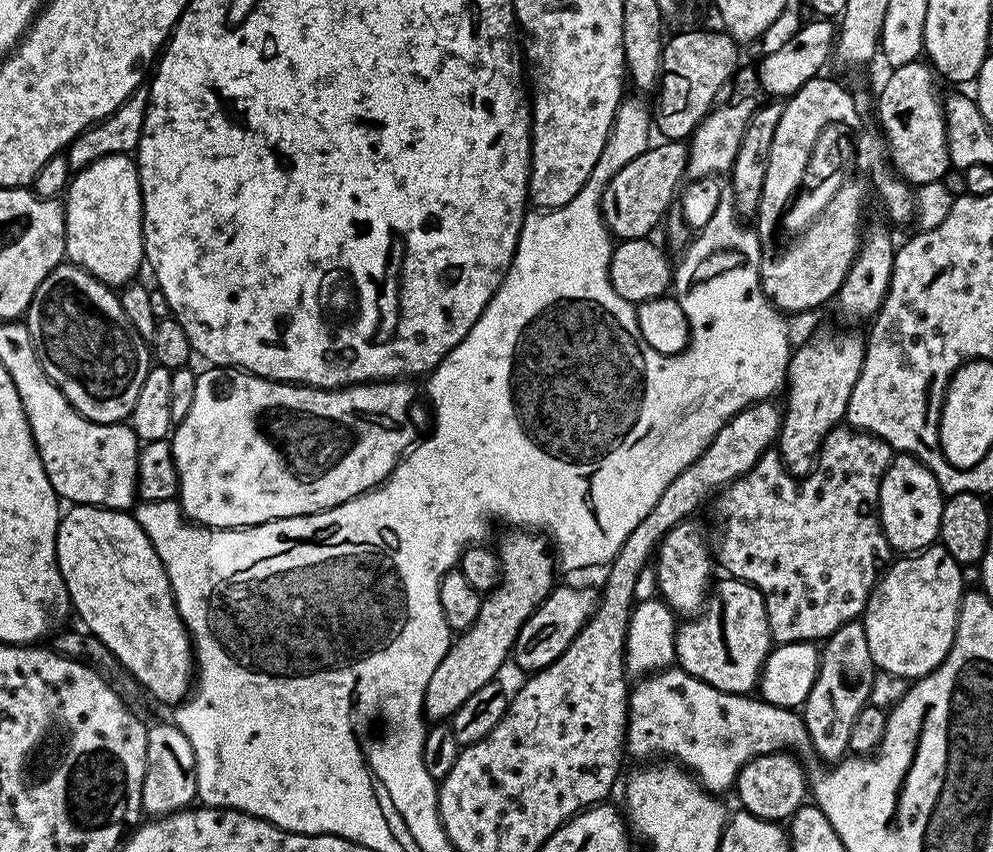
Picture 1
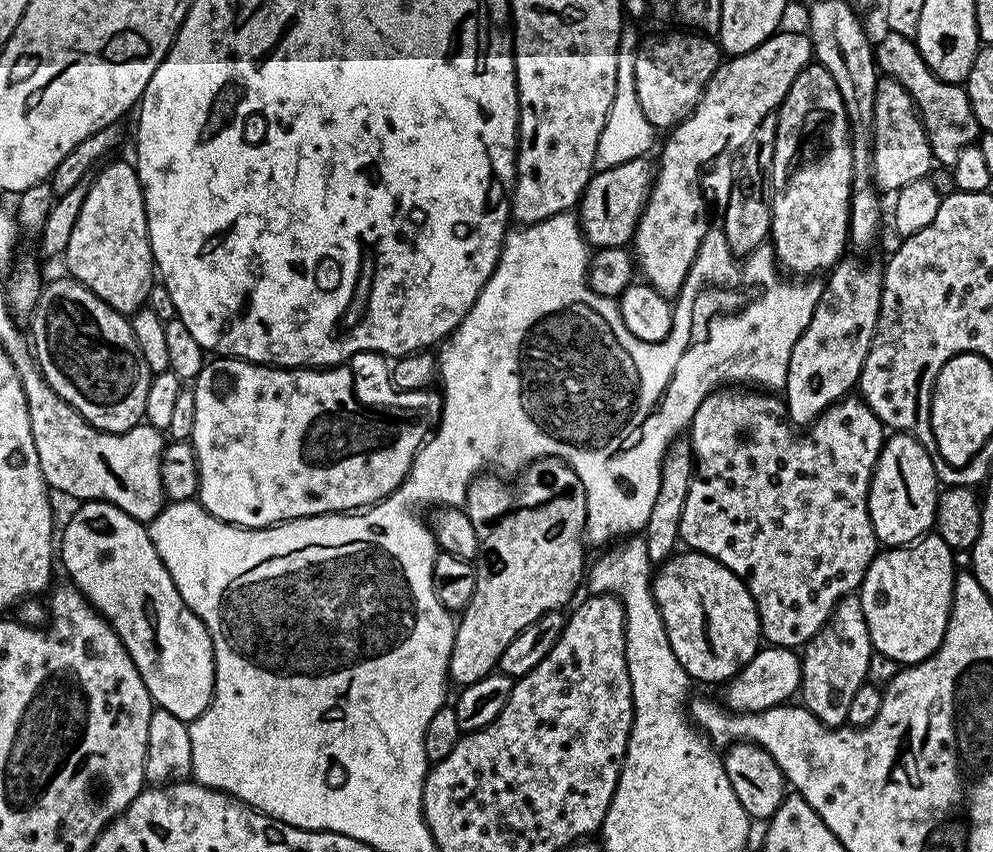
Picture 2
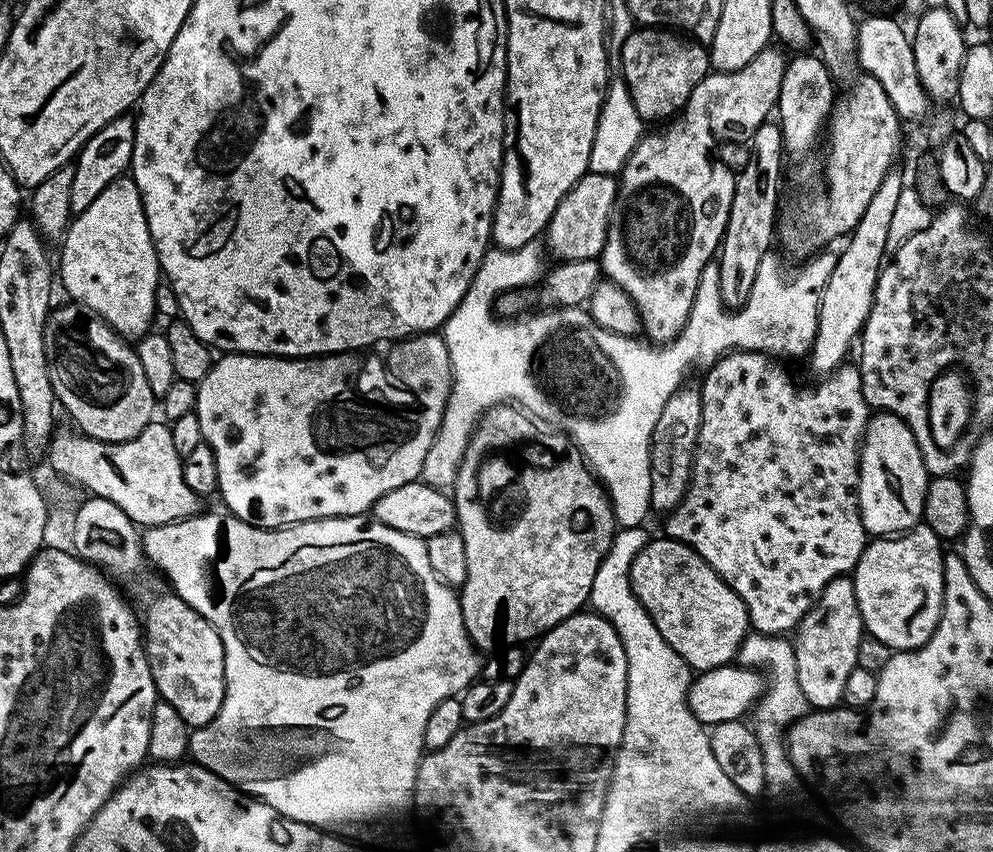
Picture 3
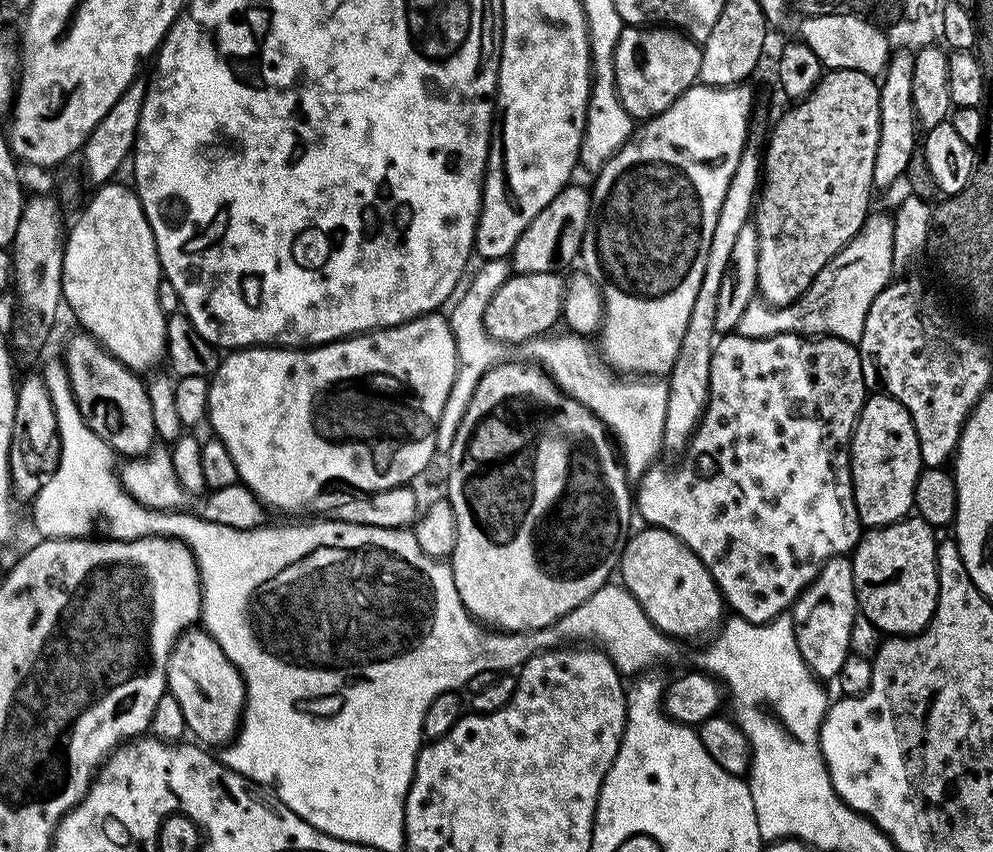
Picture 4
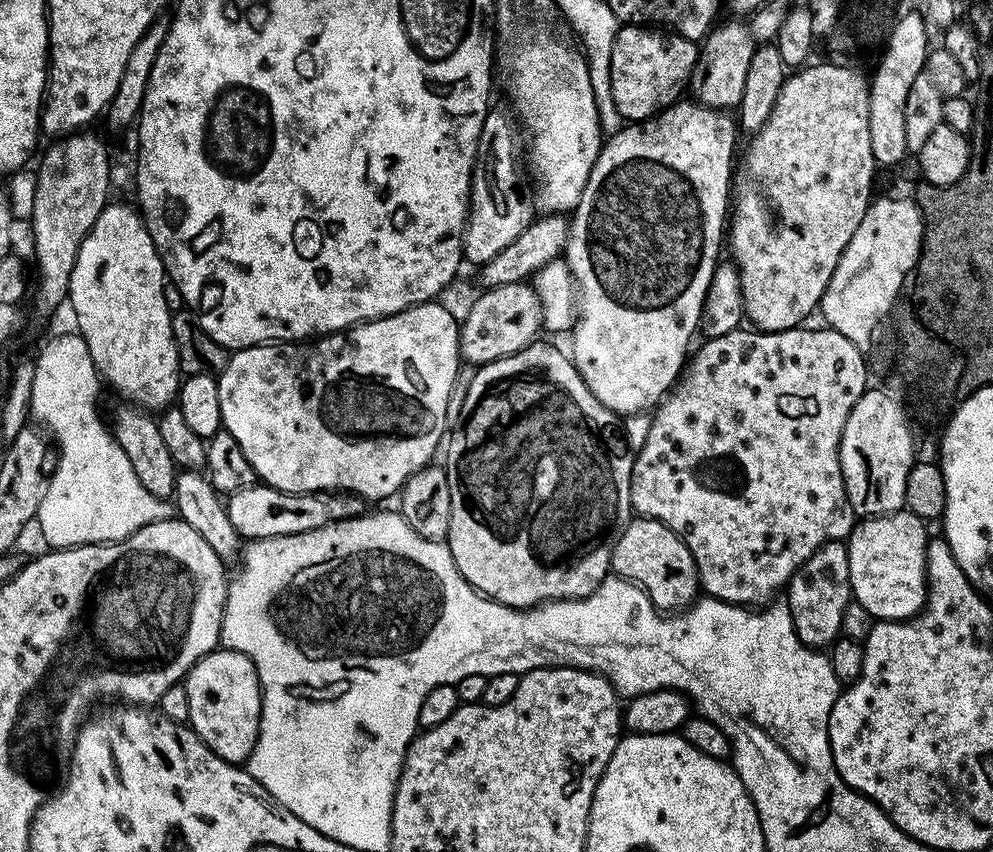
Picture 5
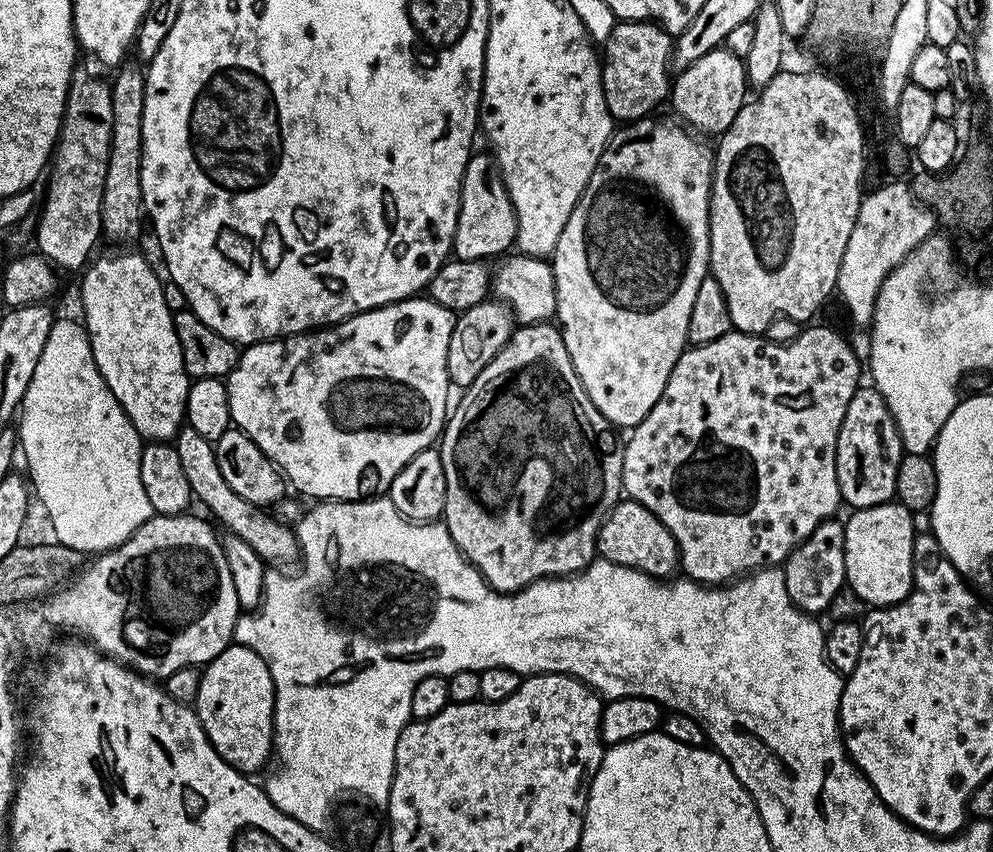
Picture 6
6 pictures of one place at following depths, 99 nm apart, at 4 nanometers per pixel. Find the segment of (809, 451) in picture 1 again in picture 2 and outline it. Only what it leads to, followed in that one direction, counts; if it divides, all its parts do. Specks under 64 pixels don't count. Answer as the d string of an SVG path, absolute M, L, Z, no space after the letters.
M841 259L840 263L827 273L824 289L810 318L810 326L802 330L798 342L794 342L794 354L790 354L790 366L782 396L786 401L786 415L796 426L814 423L828 407L844 399L859 385L860 371L872 345L872 335L880 313L880 291L884 285L884 274L879 263L863 264L860 260L848 259Z

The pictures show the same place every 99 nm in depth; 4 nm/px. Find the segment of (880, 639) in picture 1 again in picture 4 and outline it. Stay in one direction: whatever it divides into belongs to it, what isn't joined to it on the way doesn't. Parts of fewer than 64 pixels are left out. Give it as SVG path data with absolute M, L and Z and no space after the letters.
M915 514L895 520L892 524L869 527L861 535L859 544L850 556L854 570L856 602L859 611L866 618L870 618L870 622L874 622L874 626L878 626L881 633L892 636L915 636L923 632L924 627L932 621L938 602L937 543L938 536L932 525Z

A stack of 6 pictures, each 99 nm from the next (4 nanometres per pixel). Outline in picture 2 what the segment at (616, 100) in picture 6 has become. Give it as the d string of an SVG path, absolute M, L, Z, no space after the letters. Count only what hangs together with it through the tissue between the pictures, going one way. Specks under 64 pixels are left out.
M692 30L669 32L672 32L669 36L664 36L653 44L645 43L636 53L634 62L634 82L638 89L638 103L642 106L642 114L646 114L646 122L650 122L657 130L671 130L692 113L698 106L710 78L715 74L716 67L722 62L720 45L711 35L697 34Z

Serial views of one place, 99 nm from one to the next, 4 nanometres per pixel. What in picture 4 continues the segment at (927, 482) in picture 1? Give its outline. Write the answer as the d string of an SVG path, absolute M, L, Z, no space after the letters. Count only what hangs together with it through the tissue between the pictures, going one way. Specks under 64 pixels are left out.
M872 394L865 399L852 430L852 485L860 523L864 526L892 524L913 511L914 486L922 471L920 443L914 422L894 398Z

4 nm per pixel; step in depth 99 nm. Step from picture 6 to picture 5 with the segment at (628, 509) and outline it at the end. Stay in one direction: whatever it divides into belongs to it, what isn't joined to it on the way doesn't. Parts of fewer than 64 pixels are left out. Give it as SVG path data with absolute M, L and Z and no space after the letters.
M633 518L628 521L612 545L611 571L619 579L641 588L652 599L653 606L664 614L689 607L701 591L696 563L684 540L657 520Z

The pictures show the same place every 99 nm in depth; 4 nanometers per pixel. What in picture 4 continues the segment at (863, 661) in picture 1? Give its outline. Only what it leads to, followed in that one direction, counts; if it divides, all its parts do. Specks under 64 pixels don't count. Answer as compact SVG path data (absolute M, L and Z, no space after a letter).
M847 555L831 556L790 609L798 650L808 669L821 681L835 681L838 670L842 670L842 662L850 655L850 626L854 626L857 614L852 561Z

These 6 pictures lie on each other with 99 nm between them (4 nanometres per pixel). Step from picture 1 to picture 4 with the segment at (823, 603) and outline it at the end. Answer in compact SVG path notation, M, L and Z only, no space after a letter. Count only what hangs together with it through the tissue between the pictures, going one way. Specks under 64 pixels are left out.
M724 334L719 337L712 345L712 361L710 362L710 394L708 395L708 405L704 411L704 417L700 419L700 425L696 427L696 433L693 434L692 440L688 443L688 447L682 453L681 462L677 468L659 468L653 466L647 468L644 475L639 477L638 483L634 488L634 508L644 519L645 525L654 528L664 528L670 534L674 534L679 538L689 550L693 552L697 558L704 563L706 570L710 570L710 574L714 578L716 585L720 587L720 594L724 598L724 603L735 615L742 617L743 620L749 620L755 624L765 624L770 622L776 616L785 615L796 603L800 593L803 592L805 586L816 577L818 570L822 570L822 566L830 559L831 556L843 556L851 553L856 545L860 542L862 535L862 525L860 523L860 515L856 509L856 499L854 498L854 486L852 485L852 458L850 449L852 446L852 430L856 427L856 419L860 417L860 411L866 399L866 389L864 387L864 379L862 378L862 362L860 361L860 349L857 345L839 340L836 336L821 336L819 338L809 338L807 336L795 336L794 334L778 334L777 336L767 336L766 338L750 338L749 336L741 336L739 334Z

